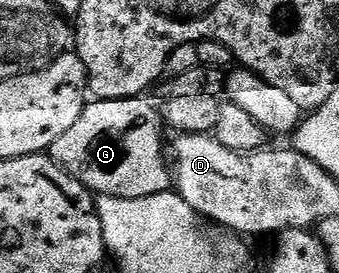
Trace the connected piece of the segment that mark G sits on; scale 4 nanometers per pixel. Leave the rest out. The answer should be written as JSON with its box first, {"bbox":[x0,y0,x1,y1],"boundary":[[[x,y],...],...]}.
{"bbox":[47,96,171,199],"boundary":[[[144,96],[124,97],[114,101],[90,100],[75,123],[47,150],[48,156],[62,169],[71,174],[83,187],[94,195],[119,199],[147,199],[147,195],[170,192],[171,165],[167,160],[167,145],[161,142],[162,126],[159,113],[145,102]]]}

